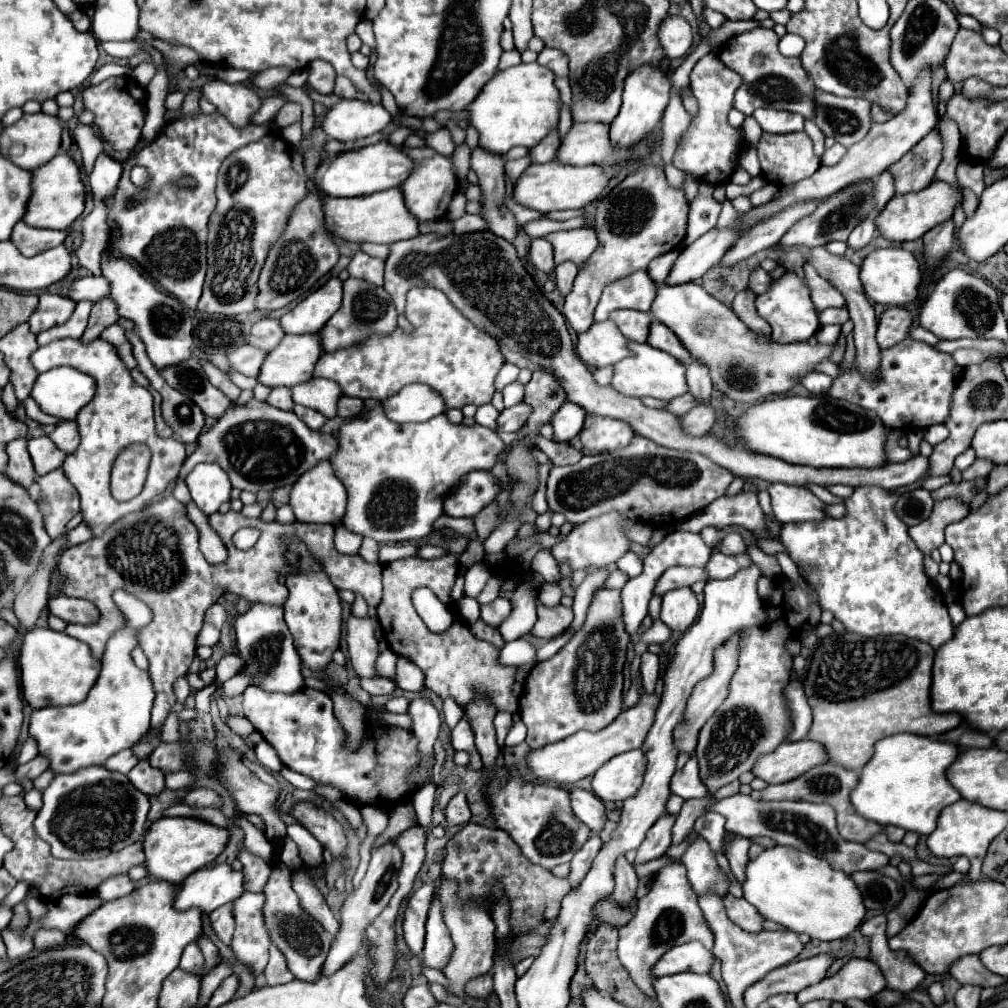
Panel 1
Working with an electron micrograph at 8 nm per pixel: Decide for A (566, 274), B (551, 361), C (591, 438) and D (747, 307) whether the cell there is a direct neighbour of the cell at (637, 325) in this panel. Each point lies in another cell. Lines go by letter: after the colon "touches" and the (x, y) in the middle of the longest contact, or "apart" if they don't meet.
A: apart
B: apart
C: apart
D: apart

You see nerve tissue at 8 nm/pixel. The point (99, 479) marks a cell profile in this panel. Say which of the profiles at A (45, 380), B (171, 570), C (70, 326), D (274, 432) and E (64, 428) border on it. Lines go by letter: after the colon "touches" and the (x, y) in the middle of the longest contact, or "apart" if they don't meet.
A: touches (81, 372)
B: touches (127, 513)
C: touches (59, 339)
D: touches (181, 465)
E: touches (79, 436)

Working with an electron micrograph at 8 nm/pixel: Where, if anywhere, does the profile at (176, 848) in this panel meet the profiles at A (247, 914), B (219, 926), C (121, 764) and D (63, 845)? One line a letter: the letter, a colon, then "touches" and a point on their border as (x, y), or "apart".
A: apart
B: apart
C: apart
D: touches (144, 833)

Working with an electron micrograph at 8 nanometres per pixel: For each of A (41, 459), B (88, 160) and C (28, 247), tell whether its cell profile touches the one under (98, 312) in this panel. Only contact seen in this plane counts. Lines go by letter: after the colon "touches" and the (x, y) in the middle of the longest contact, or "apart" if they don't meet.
A: apart
B: apart
C: apart

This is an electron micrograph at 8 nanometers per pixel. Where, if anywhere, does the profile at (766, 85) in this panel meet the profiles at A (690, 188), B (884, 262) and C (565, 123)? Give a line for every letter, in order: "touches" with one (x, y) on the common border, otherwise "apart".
A: apart
B: apart
C: apart

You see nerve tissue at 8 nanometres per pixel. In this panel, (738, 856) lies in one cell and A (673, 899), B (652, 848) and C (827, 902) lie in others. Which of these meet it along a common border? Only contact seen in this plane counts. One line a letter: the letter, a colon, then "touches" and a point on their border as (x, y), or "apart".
A: apart
B: apart
C: touches (745, 872)

